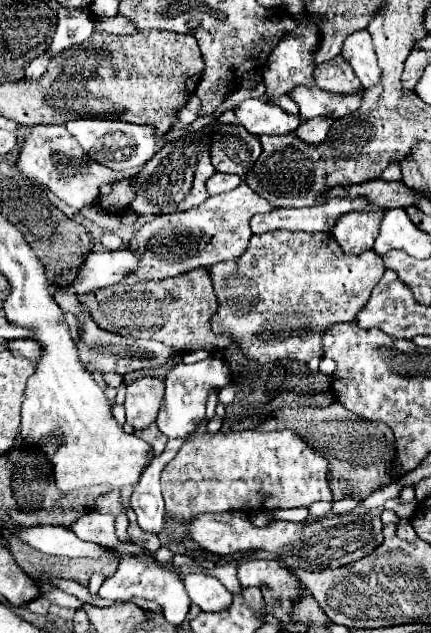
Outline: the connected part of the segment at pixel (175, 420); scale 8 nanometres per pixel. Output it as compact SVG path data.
M211 358L211 360L203 360L203 362L195 362L195 364L175 364L165 378L165 400L161 404L159 416L157 416L157 426L161 430L161 434L165 434L169 440L177 440L177 438L187 438L189 434L195 432L195 428L199 428L199 424L205 420L205 400L207 394L213 386L221 388L225 384L229 384L231 380L231 370L225 364L225 360L221 358Z

